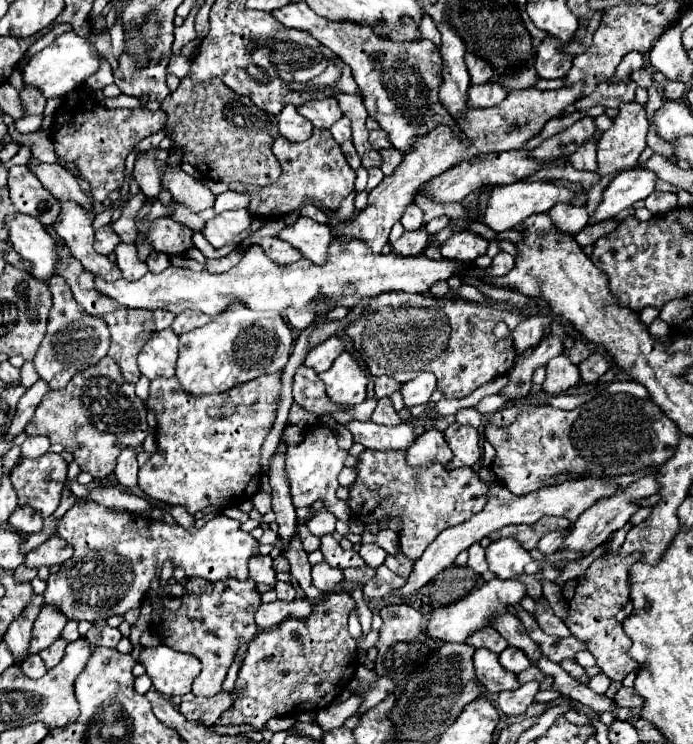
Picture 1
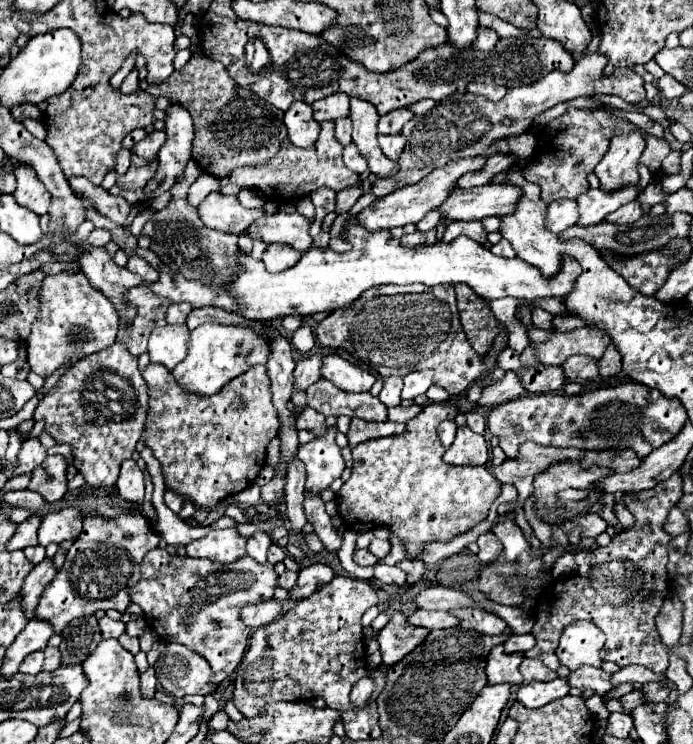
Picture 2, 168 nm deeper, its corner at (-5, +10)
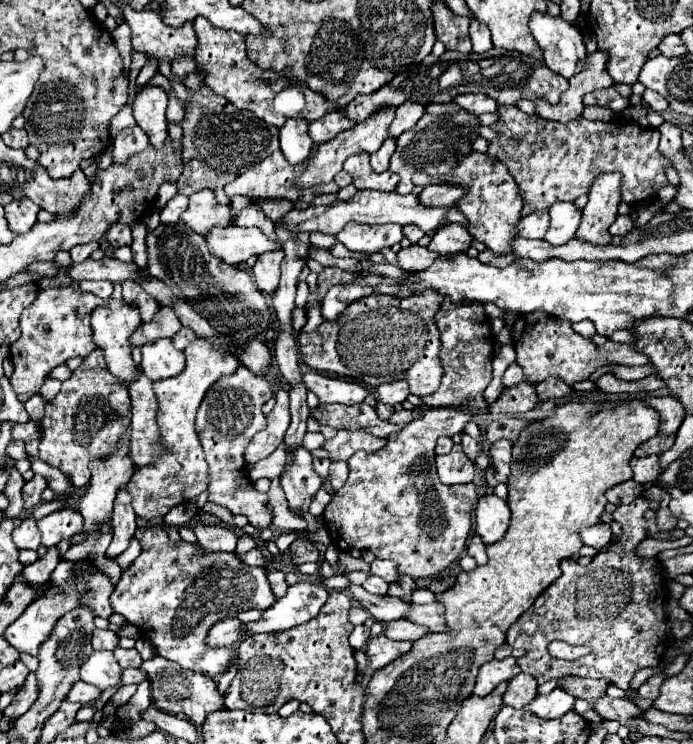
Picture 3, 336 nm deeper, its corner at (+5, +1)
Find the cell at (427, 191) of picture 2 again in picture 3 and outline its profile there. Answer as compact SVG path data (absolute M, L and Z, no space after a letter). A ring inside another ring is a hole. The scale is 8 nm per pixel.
M346 225L342 233L336 235L336 239L346 245L350 251L364 251L364 253L376 253L384 247L392 247L394 243L400 243L404 237L400 225Z

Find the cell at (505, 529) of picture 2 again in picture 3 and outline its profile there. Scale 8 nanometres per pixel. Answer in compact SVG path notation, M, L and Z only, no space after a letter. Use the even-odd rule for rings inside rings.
M494 493L484 495L476 503L476 533L486 545L500 541L510 525L510 509L504 499Z

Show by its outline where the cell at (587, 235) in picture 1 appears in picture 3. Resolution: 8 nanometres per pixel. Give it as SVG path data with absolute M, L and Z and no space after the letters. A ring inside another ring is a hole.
M618 215L616 221L614 221L612 227L610 227L610 233L622 237L622 235L626 235L632 227L634 227L634 225L632 225L632 219L630 219L628 215Z

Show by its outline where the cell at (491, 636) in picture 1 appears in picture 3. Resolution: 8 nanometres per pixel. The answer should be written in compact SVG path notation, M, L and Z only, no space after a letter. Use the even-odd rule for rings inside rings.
M438 601L430 603L430 605L414 605L412 603L404 619L418 623L418 625L426 625L430 631L446 631L444 605Z

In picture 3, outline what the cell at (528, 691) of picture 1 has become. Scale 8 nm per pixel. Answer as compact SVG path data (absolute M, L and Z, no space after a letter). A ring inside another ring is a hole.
M556 687L548 695L538 695L530 705L526 705L526 709L542 719L556 719L556 717L562 717L564 713L572 711L574 701L576 701L576 697L572 697L566 689Z

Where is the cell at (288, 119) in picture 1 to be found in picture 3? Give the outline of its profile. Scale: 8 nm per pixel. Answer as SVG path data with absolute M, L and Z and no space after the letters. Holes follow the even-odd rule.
M290 119L280 129L280 149L290 163L304 163L312 153L312 145L314 143L308 135L308 121Z

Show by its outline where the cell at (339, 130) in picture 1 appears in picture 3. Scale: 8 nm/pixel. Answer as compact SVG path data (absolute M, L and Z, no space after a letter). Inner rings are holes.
M382 107L380 111L373 113L367 120L362 123L356 124L356 127L340 133L338 137L334 137L332 141L328 143L322 143L318 147L318 151L312 155L306 171L294 181L294 187L300 187L300 189L306 189L306 187L314 187L314 185L320 185L320 183L330 183L334 179L334 175L338 171L342 171L342 165L344 161L350 157L350 155L358 155L360 152L366 152L369 155L378 151L380 145L388 139L388 127L390 123L394 121L394 113L396 113L396 107Z

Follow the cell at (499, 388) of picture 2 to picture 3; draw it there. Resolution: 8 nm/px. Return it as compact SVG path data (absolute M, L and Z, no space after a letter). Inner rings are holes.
M426 409L426 411L422 411L422 417L420 417L420 419L412 421L412 423L406 425L406 427L402 427L400 433L390 435L390 437L388 437L388 445L386 445L384 449L380 449L380 451L376 451L376 453L356 451L356 453L348 459L350 477L348 477L346 485L344 485L340 491L336 491L336 497L328 503L328 507L326 507L324 515L322 515L324 521L326 521L326 527L328 527L328 531L330 531L332 543L336 545L336 549L340 549L340 551L354 551L354 549L356 549L356 551L372 551L378 559L392 559L392 561L398 561L400 573L402 573L402 575L410 575L410 577L414 577L414 579L438 575L438 573L444 571L452 561L456 561L456 559L462 555L462 551L466 549L466 541L468 541L468 535L470 535L470 529L472 529L472 507L474 507L474 503L478 501L478 495L476 495L476 485L474 485L474 483L466 483L464 489L456 489L454 485L442 485L442 483L440 483L440 479L438 479L438 475L436 475L436 465L434 465L434 457L436 457L436 455L434 455L434 443L436 443L436 439L442 437L442 435L452 437L452 435L456 435L456 433L462 433L466 421L472 421L472 419L474 419L474 417L472 417L468 411L464 411L464 409Z

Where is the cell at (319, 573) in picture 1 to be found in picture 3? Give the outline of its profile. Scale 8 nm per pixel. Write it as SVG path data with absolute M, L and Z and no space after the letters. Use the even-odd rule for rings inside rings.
M300 581L288 587L288 593L282 599L276 599L276 603L262 613L260 621L246 623L242 627L244 637L258 633L278 633L302 625L320 613L326 599L328 591L320 583Z

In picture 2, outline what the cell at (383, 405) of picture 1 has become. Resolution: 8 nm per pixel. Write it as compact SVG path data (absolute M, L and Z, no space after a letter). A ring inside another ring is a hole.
M412 404L412 406L408 406L408 408L404 408L404 406L392 406L392 408L388 408L388 418L390 418L392 422L408 422L408 420L412 420L420 410L422 410L422 406L416 406L416 404Z

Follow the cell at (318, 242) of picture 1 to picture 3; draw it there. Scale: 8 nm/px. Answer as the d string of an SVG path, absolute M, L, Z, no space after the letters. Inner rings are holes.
M214 227L204 235L204 239L210 253L228 265L240 265L252 255L282 249L278 243L270 241L258 227Z

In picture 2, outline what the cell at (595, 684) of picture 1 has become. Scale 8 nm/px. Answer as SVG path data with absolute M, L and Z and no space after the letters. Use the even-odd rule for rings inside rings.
M626 666L626 668L620 668L618 672L614 672L612 676L610 676L610 684L614 684L614 686L618 686L618 684L622 684L622 682L638 682L638 684L644 684L644 682L658 682L658 680L664 680L666 676L664 674L660 674L660 676L656 676L656 674L652 674L652 672L648 672L648 668L640 668L640 666Z

